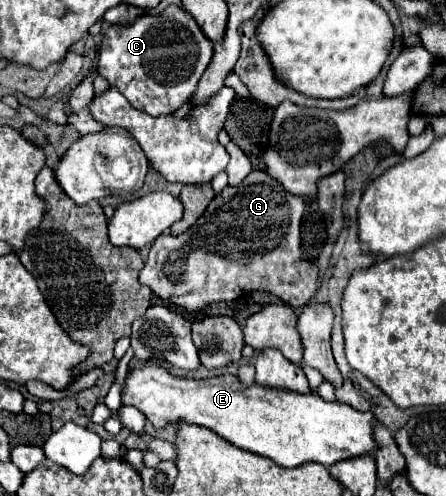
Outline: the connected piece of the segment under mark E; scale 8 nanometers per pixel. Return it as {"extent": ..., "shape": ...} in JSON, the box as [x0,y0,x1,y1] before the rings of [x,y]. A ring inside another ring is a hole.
{"extent":[122,364,376,468],"shape":[[[144,364],[124,378],[122,404],[136,406],[154,428],[166,424],[196,424],[214,430],[230,444],[274,460],[284,468],[296,468],[306,462],[318,462],[330,468],[338,460],[376,452],[372,438],[374,416],[358,412],[348,404],[326,402],[318,394],[264,388],[260,384],[244,386],[240,378],[222,374],[206,380],[178,378],[158,364]]]}

